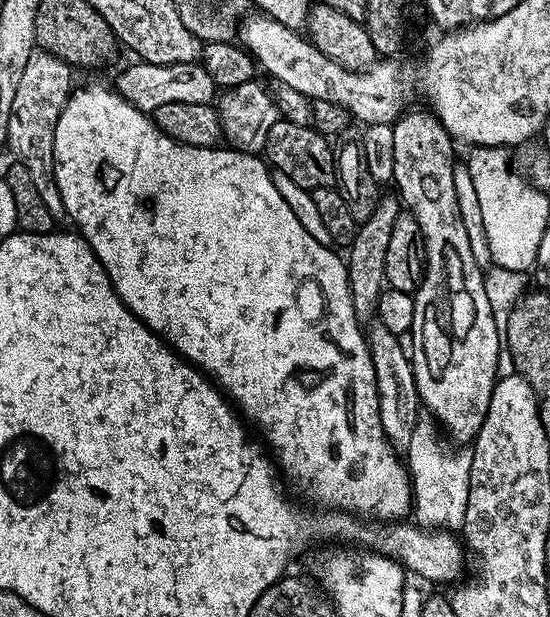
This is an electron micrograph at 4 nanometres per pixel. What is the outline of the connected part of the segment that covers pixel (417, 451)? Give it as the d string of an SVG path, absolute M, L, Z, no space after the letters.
M427 421L416 423L406 451L408 477L412 480L412 510L416 514L417 523L432 528L448 528L451 522L460 524L464 521L466 500L470 492L472 455L464 448L456 448L453 454L448 454L449 443L441 427L435 421Z

